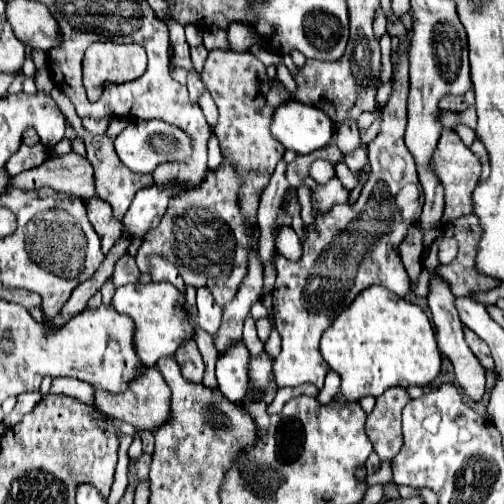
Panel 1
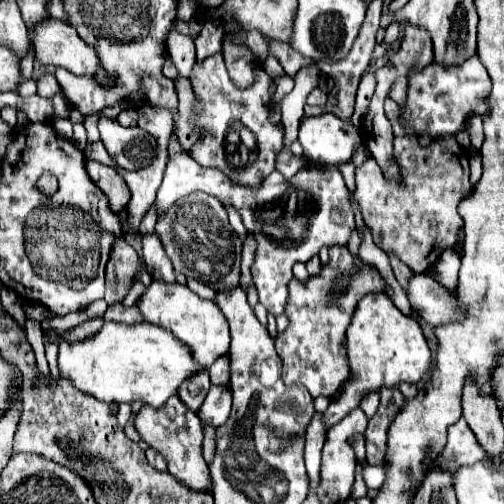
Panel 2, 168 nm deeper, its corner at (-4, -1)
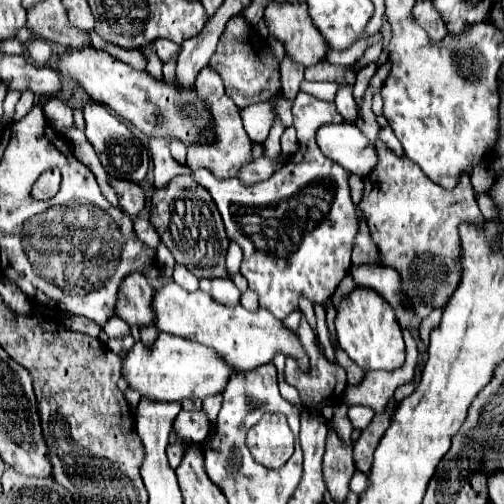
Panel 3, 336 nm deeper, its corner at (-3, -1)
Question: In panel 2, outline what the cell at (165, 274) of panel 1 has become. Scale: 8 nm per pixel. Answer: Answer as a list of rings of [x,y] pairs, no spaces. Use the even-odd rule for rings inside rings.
[[[148,232],[142,236],[142,252],[144,252],[144,264],[150,270],[152,278],[164,280],[164,282],[174,282],[174,270],[172,264],[168,262],[164,248],[160,246],[160,238],[156,238],[156,232]]]

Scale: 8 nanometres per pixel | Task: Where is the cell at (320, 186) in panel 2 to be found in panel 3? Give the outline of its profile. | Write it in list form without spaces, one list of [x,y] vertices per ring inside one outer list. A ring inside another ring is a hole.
[[[299,92],[293,102],[293,120],[299,138],[299,150],[269,180],[243,184],[239,178],[217,178],[207,168],[189,172],[191,178],[213,196],[213,202],[223,216],[229,240],[239,242],[243,248],[241,274],[247,278],[249,288],[259,294],[259,306],[271,312],[275,318],[285,318],[289,312],[299,310],[299,294],[305,294],[311,302],[325,302],[325,298],[333,294],[341,278],[351,268],[353,240],[359,232],[359,216],[349,196],[349,172],[325,158],[315,142],[315,132],[321,124],[343,122],[343,116],[337,112],[333,102],[325,102],[311,94]]]

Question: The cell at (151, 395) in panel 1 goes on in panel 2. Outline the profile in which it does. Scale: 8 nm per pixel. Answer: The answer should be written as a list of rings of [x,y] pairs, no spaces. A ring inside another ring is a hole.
[[[178,396],[168,398],[168,402],[162,408],[144,406],[136,414],[136,428],[142,436],[142,440],[146,440],[154,450],[158,450],[168,460],[168,472],[178,482],[182,482],[186,488],[196,490],[196,492],[212,490],[210,470],[202,456],[202,440],[204,440],[202,424],[200,424],[196,412],[188,410],[188,406],[184,406]]]

